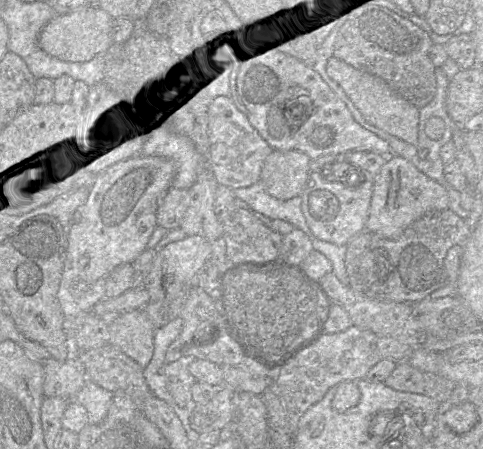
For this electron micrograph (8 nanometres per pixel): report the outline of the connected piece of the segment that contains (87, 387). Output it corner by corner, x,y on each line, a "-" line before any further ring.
87,380
74,400
86,408
88,424
98,424
106,417
112,398
113,393

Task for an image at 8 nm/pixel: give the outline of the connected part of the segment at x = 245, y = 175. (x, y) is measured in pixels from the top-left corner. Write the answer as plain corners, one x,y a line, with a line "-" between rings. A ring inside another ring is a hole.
228,95
210,97
207,120
210,141
207,167
213,172
218,185
234,190
249,187
259,181
264,161
273,149
237,108
232,98

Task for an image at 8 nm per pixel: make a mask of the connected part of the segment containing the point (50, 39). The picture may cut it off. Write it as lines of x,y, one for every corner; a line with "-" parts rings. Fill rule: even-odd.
89,6
65,16
56,16
43,28
39,37
40,48
49,56
67,63
86,63
104,55
112,42
114,20
98,6

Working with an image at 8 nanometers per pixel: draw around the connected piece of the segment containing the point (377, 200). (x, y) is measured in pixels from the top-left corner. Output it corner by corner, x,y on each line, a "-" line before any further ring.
398,155
387,156
385,164
374,177
373,194
365,230
396,240
415,221
432,212
449,208
446,189

